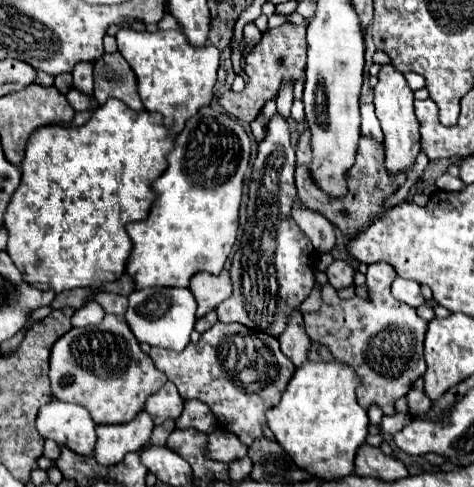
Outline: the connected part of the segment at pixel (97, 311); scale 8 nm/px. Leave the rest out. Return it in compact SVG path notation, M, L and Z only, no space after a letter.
M88 302L86 306L82 306L80 310L74 312L72 326L82 328L82 326L88 326L88 324L100 324L102 318L104 318L104 310L98 306L98 302Z

